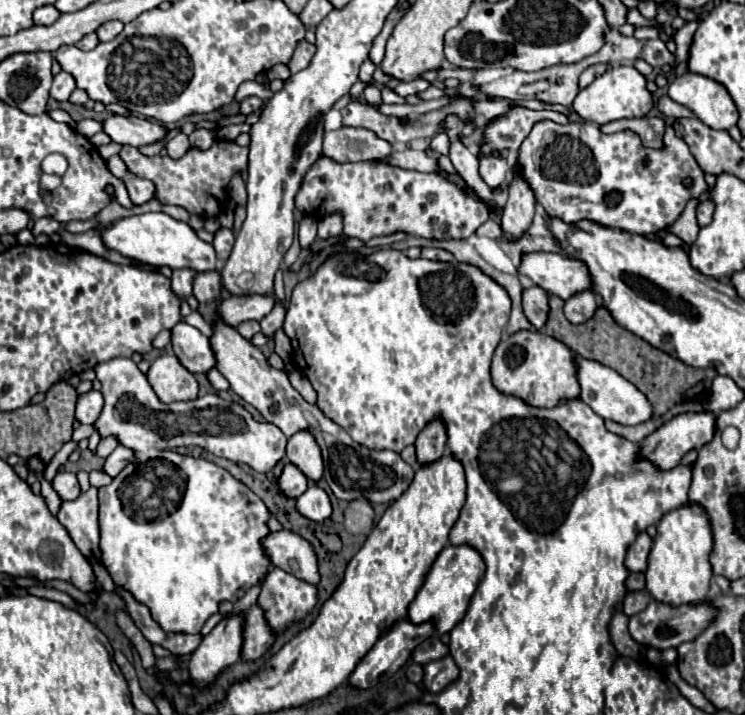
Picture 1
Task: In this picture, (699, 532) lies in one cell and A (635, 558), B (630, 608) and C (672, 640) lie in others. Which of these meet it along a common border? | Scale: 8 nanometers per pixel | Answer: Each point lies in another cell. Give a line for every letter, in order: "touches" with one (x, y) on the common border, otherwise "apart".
A: touches (648, 554)
B: touches (648, 592)
C: touches (676, 606)

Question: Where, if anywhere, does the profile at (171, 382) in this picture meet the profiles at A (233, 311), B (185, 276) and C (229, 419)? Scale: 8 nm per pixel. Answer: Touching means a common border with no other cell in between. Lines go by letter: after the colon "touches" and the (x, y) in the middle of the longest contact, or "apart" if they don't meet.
A: apart
B: apart
C: touches (159, 398)

